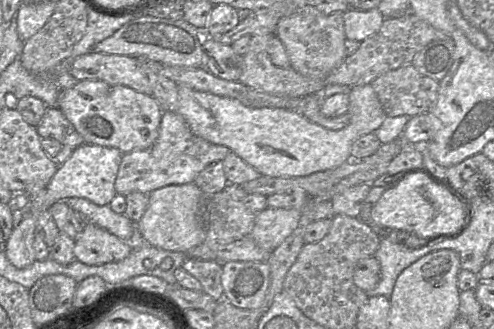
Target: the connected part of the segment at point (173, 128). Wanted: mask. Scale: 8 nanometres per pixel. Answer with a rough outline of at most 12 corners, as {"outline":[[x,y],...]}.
{"outline":[[164,111],[154,144],[123,155],[116,194],[195,181],[230,149]]}

